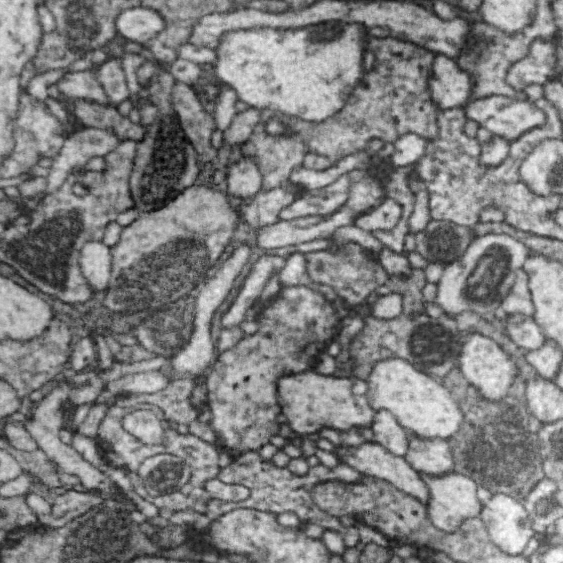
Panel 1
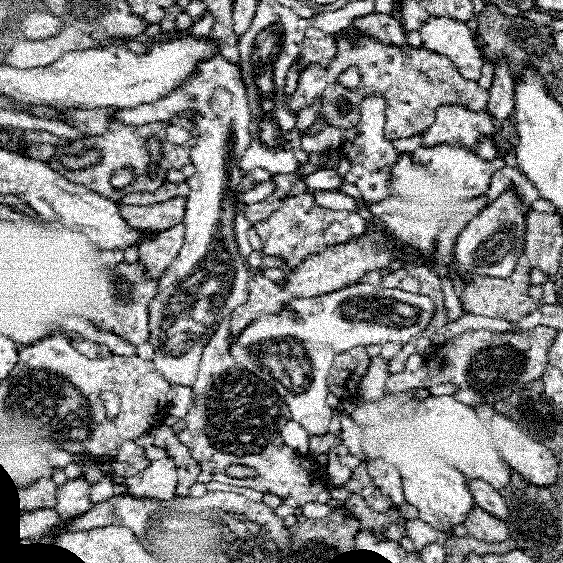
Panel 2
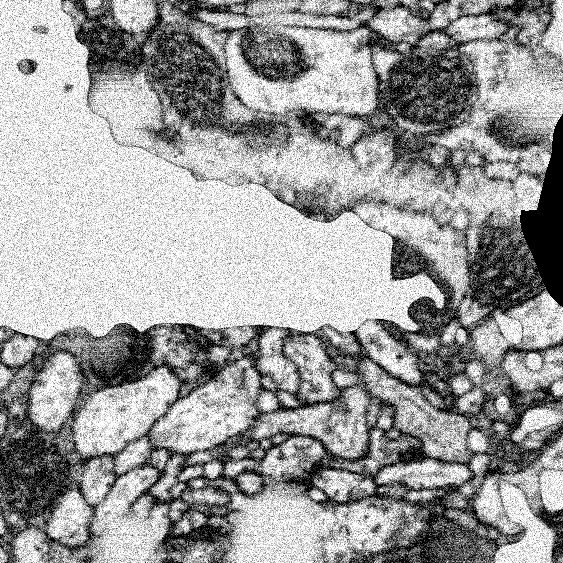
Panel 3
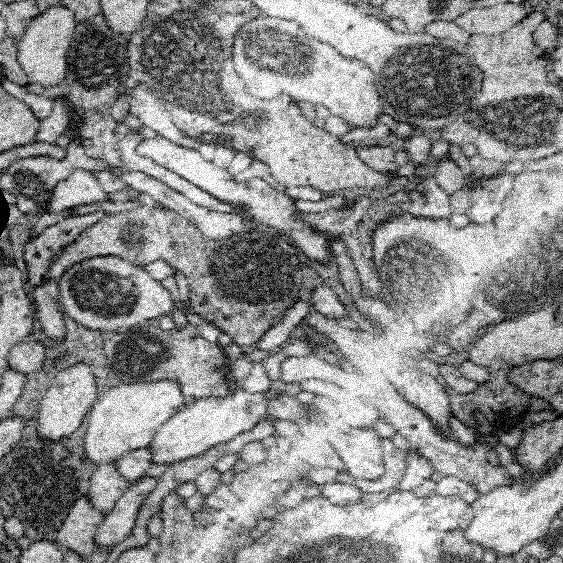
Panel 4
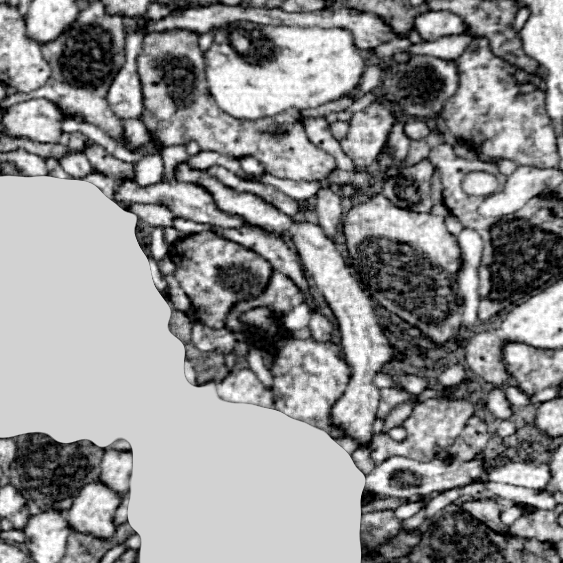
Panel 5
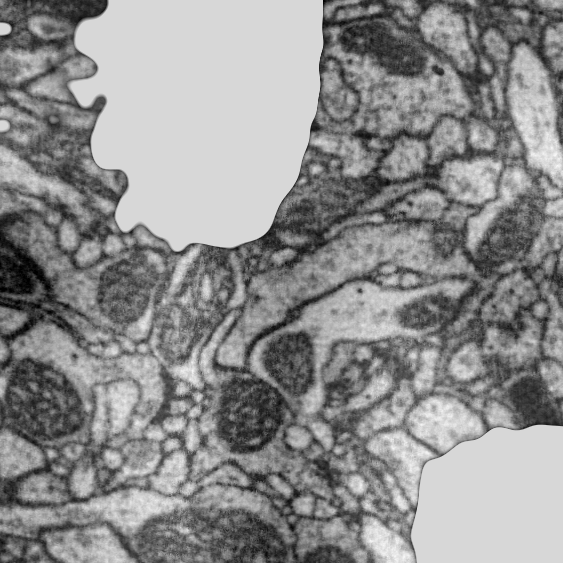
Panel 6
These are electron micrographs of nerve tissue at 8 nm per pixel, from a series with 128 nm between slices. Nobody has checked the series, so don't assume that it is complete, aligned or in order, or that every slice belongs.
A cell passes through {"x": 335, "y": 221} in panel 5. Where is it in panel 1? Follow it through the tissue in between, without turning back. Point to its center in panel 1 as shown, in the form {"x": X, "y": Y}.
{"x": 244, "y": 180}

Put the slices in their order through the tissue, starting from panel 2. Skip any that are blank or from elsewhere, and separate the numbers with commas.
2, 6, 4, 3, 5, 1

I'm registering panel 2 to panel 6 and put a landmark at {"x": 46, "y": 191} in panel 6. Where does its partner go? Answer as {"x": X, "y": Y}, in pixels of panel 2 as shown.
{"x": 46, "y": 191}

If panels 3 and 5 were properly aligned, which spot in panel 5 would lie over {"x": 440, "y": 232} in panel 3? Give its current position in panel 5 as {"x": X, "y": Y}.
{"x": 451, "y": 236}

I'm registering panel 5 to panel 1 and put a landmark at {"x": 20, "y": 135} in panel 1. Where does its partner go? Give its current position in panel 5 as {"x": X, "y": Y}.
{"x": 542, "y": 135}

